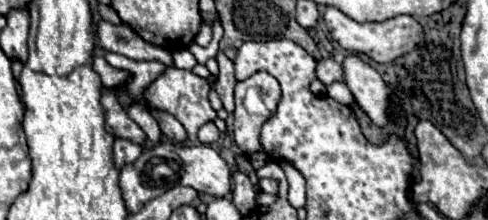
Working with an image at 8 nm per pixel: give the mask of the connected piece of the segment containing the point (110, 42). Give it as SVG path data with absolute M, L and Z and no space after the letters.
M101 19L97 23L95 35L97 35L97 45L105 51L125 55L133 61L159 61L165 67L173 67L171 51L147 43L127 23L115 25L115 23Z

